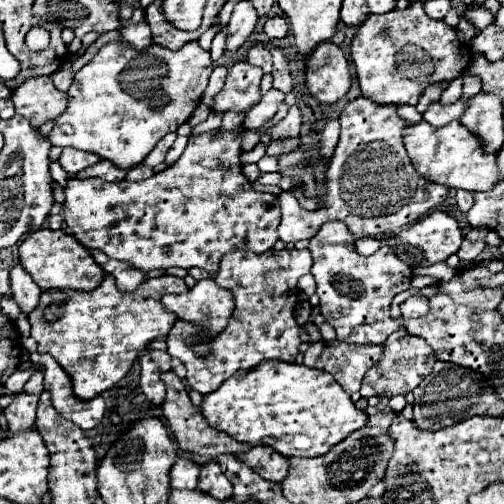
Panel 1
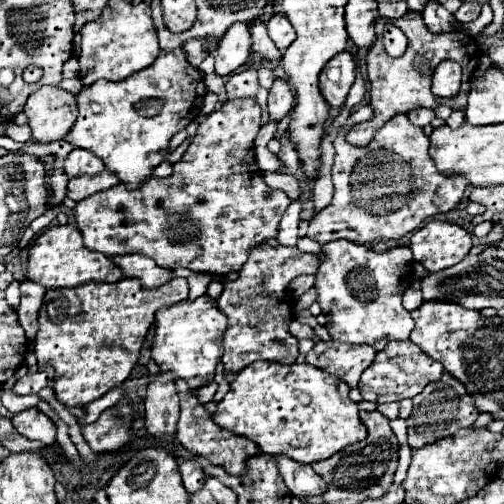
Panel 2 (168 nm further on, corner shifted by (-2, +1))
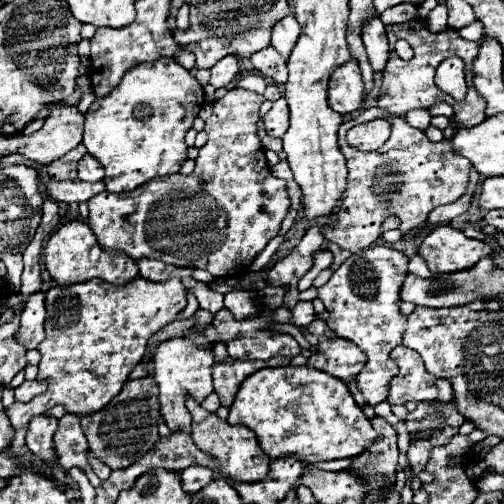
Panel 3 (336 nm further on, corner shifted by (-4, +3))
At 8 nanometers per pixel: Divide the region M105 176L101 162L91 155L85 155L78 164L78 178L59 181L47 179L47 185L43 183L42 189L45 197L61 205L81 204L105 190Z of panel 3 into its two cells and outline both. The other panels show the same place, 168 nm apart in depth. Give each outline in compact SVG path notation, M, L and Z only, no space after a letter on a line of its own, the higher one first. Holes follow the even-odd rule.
M85 155L78 164L78 179L87 182L105 180L105 169L100 161L91 155Z
M47 179L47 185L43 183L42 189L45 197L53 201L68 205L70 203L84 203L92 199L97 193L105 190L104 181L87 182L82 179L50 180Z

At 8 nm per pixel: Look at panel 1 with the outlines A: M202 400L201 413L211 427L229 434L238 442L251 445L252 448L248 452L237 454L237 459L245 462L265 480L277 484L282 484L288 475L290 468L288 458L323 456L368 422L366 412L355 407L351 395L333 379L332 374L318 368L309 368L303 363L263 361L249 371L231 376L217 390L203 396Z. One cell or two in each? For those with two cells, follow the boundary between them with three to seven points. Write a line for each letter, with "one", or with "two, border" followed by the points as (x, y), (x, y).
A: two, border (252, 447), (257, 444), (270, 446), (287, 458)

